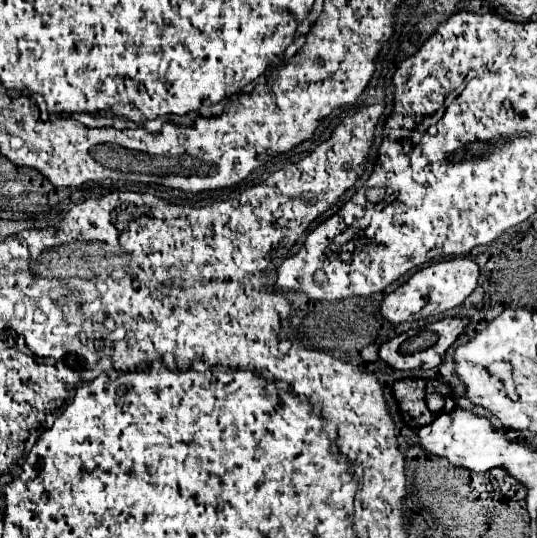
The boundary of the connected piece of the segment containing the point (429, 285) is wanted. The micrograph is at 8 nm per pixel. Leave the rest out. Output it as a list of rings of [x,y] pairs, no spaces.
[[[470,258],[444,260],[444,262],[418,270],[414,276],[410,276],[410,280],[406,280],[402,286],[386,294],[384,300],[380,302],[378,312],[382,320],[386,320],[388,324],[402,324],[410,320],[426,304],[434,304],[438,312],[446,312],[460,306],[472,294],[472,290],[476,288],[476,282],[478,282],[478,266]]]

